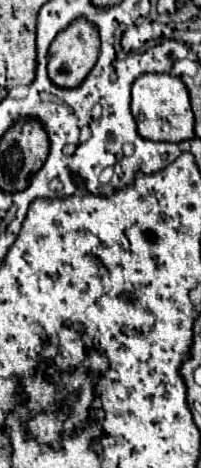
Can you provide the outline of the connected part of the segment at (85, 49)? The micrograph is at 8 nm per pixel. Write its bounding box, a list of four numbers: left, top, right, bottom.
[48,17,100,87]

